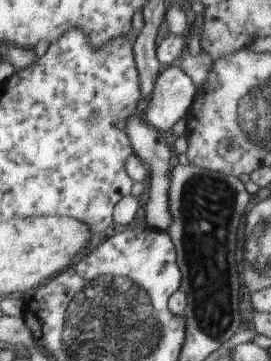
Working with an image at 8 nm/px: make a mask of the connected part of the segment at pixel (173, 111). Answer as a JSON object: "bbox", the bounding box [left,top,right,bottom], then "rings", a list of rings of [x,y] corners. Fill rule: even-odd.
{"bbox":[144,65,198,131],"rings":[[[177,65],[164,69],[156,78],[144,119],[156,131],[168,131],[190,111],[198,87]]]}

